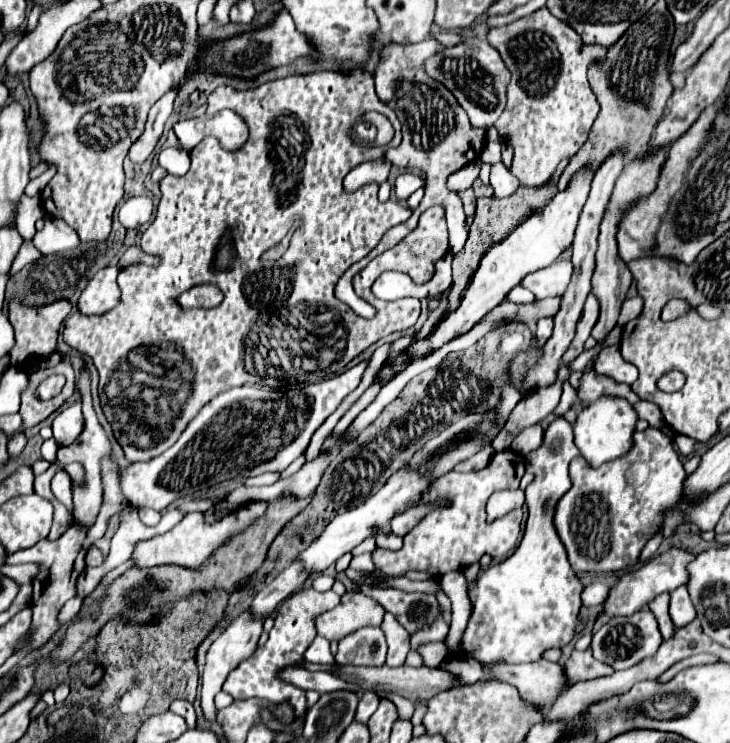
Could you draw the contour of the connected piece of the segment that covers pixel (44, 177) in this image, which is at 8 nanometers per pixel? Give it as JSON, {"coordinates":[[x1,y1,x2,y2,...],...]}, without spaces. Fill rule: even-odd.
{"coordinates":[[50,164,48,166,48,170,44,172,44,174,40,174,38,178,34,178,28,186,26,186,26,192,24,194,28,194,28,196,34,196,34,194,40,194,42,190,44,190,44,186,50,182,50,178,54,176,54,164]]}

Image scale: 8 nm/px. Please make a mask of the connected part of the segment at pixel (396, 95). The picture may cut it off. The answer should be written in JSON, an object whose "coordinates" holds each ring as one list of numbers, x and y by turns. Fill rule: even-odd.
{"coordinates":[[424,40,420,44,388,44,380,50,380,62,374,70,374,84,376,84,376,94,378,98,388,104,398,120,402,122,402,144,396,148,390,148,386,152,386,160,398,168,420,168,424,172,425,194,418,208,412,210,412,216,402,224,390,228,380,244,360,262,354,264,354,270,344,272,344,276,340,278,340,282,336,284,336,298,342,300,344,304,348,304,358,316,374,316,374,308,362,300,360,296,356,296,354,288,352,288,352,278,368,266,368,262,372,258,376,258,378,254,386,252,388,248,396,246,410,230,414,230,418,224,420,214,424,210,434,205,444,206,446,220,448,220,448,240,450,240,450,254,452,250,462,250,464,246,464,238,466,238,466,214,464,213,463,204,458,194,450,191,446,186,446,178,460,170,462,166,466,166,470,162,468,152,472,148,472,160,478,158,478,154,484,148,484,138,486,132,484,128,472,128,472,124,468,122,468,116,464,112,464,108,456,102,456,98,436,80,428,78,428,74,422,68,422,62,436,54,438,50,442,50,442,46,436,40]]}

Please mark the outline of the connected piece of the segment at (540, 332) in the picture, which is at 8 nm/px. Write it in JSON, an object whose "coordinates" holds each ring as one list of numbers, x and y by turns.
{"coordinates":[[544,317,541,320,538,320,536,330,536,344,538,344,538,348,552,336,553,327,553,317]]}

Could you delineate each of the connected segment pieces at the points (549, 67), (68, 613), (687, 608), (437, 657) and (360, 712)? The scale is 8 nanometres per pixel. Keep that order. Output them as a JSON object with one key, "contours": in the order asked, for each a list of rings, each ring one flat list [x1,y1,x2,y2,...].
{"contours":[[[546,8,508,26,492,28,486,40,500,52,512,76,508,104,494,124,500,138,514,148,510,172,524,186,540,186,550,180,560,160,572,158,588,138,600,104,592,94,586,70,592,60,606,54,606,47,584,44,568,24,554,18]],[[75,596,74,600,70,600,70,602,66,602,64,604,64,608,62,608,62,616,60,616,60,620,64,622,64,626,70,622,70,618,74,616,74,614,78,614,78,610,81,609,84,598]],[[680,586,670,594,670,618,676,628,680,628,696,618,696,610,688,596,686,586]],[[432,642,421,646,417,652,423,659,423,664,428,667,439,667,449,655,443,642]],[[368,690,368,694,364,694,362,700,358,702,358,708,356,708,356,716,354,716,354,720,366,724,366,722,370,720,370,716,376,712,376,708,378,708,378,696,376,696,374,692]]]}

